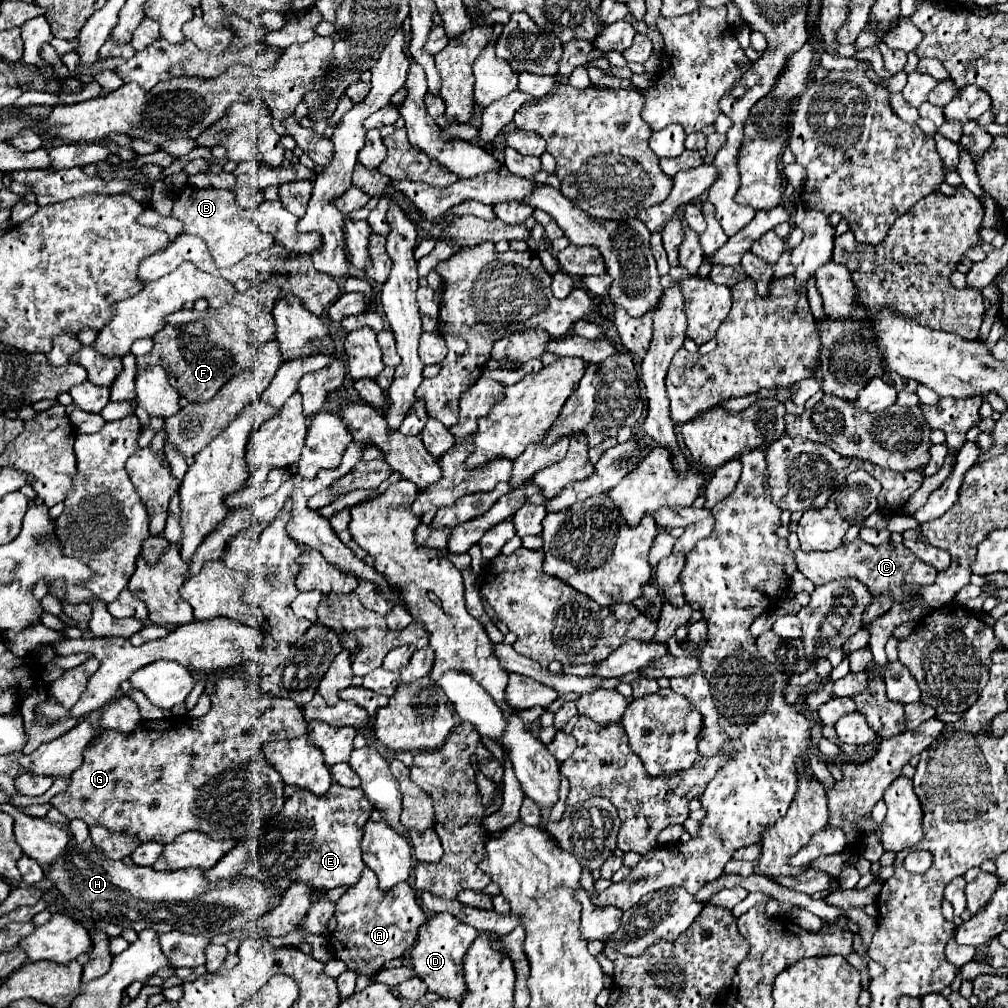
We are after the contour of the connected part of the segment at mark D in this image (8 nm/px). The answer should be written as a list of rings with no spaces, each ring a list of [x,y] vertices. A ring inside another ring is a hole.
[[[434,914],[418,928],[414,948],[410,950],[410,962],[416,976],[426,982],[428,992],[434,992],[444,1000],[452,998],[460,1002],[460,998],[464,996],[462,960],[476,936],[478,934],[476,930],[472,930],[472,926],[464,926],[462,922],[458,922],[458,918],[452,918],[452,914]]]

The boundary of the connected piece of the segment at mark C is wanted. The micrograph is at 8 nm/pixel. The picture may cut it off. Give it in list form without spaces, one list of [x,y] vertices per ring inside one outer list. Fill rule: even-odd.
[[[856,538],[854,542],[842,544],[832,552],[796,550],[794,562],[798,570],[806,578],[810,578],[816,586],[830,582],[832,578],[848,578],[848,574],[856,574],[856,578],[860,578],[860,582],[864,582],[868,590],[872,590],[872,594],[880,594],[880,590],[892,590],[892,598],[896,598],[896,602],[904,596],[904,592],[932,584],[938,574],[936,568],[918,560],[916,554],[912,554],[904,544],[886,542],[880,546],[872,546],[868,542],[862,542],[860,538]]]

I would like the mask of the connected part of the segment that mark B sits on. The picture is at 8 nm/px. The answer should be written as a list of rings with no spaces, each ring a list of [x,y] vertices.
[[[184,186],[172,194],[174,208],[172,216],[184,222],[184,234],[198,236],[206,242],[210,256],[214,258],[214,264],[218,268],[228,268],[248,254],[256,254],[260,250],[266,250],[274,244],[274,238],[270,234],[264,234],[252,226],[252,222],[244,220],[242,216],[232,216],[230,212],[238,212],[238,204],[234,200],[234,192],[230,190],[218,190],[218,188],[196,188],[196,186]]]

